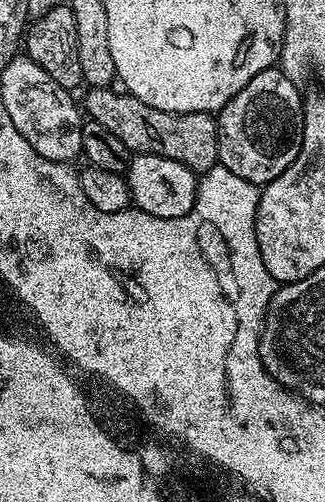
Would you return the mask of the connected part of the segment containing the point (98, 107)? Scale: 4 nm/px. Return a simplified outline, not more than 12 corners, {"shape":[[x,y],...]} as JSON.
{"shape":[[86,90],[86,116],[132,154],[217,164],[216,118]]}

